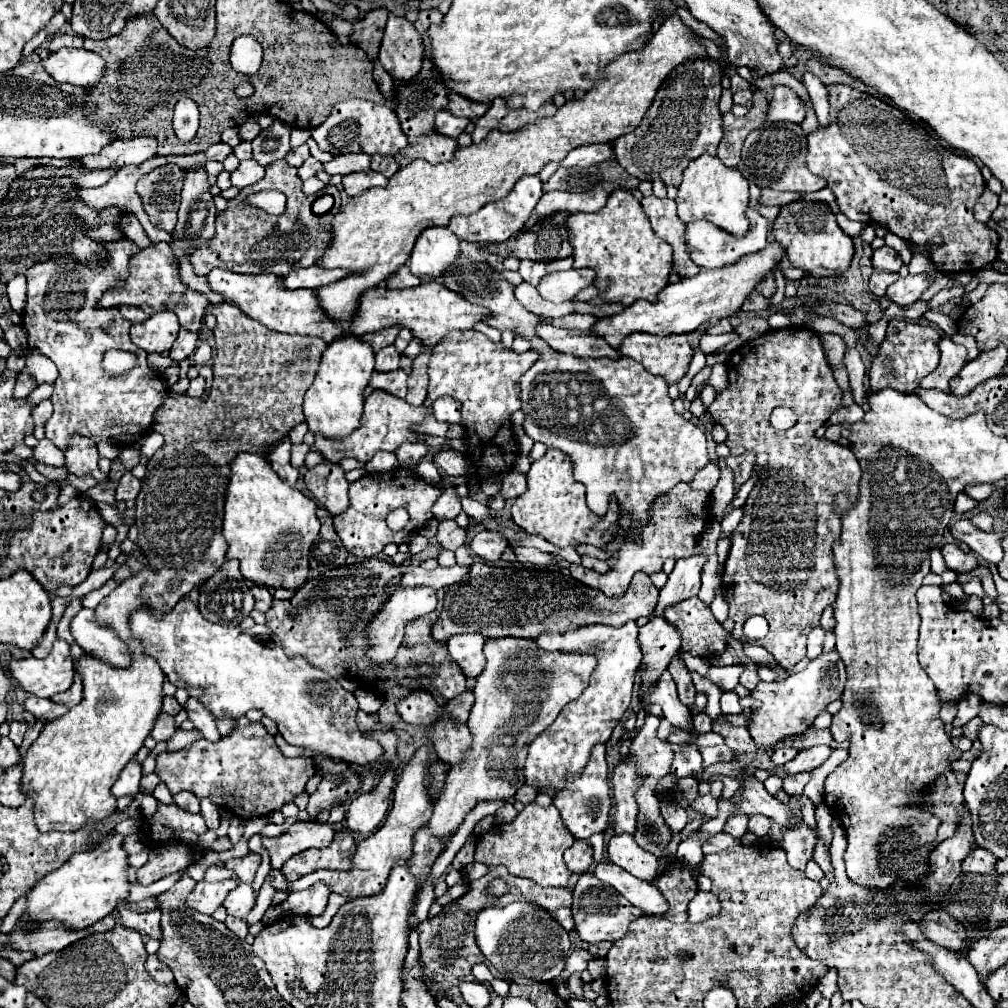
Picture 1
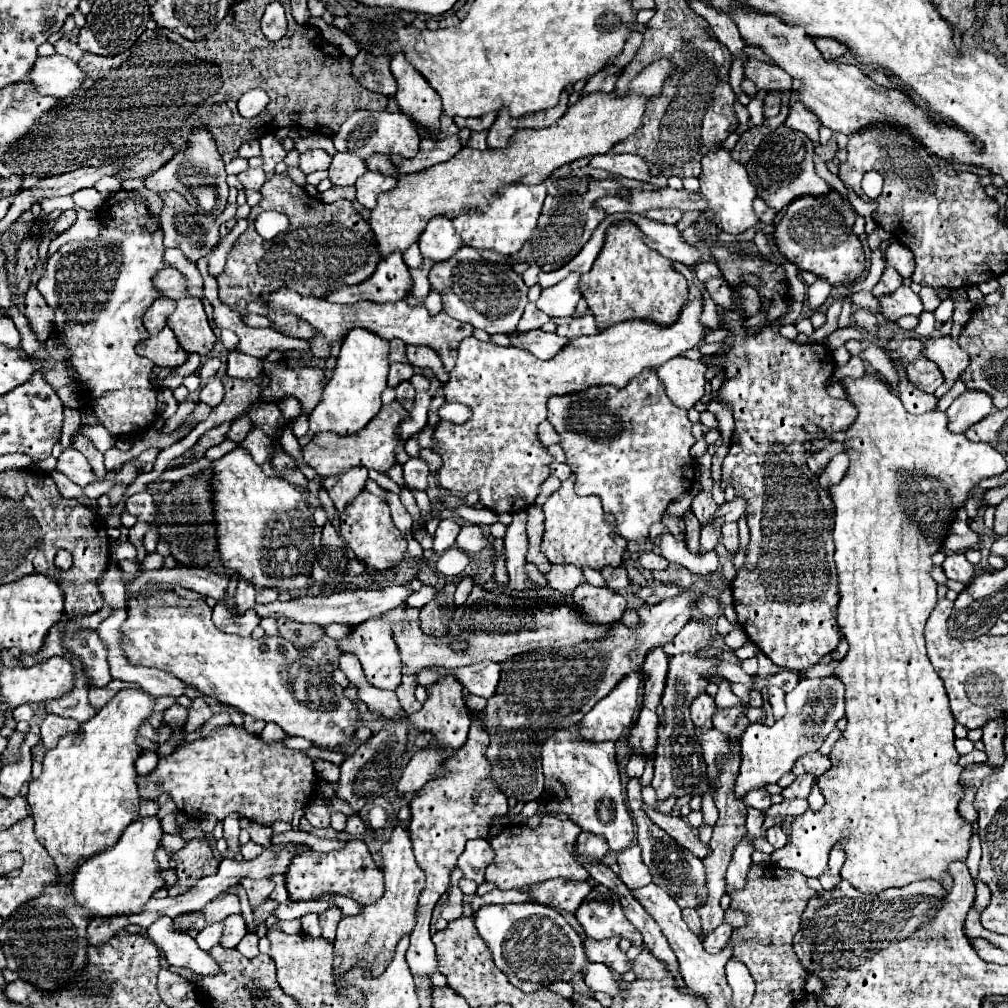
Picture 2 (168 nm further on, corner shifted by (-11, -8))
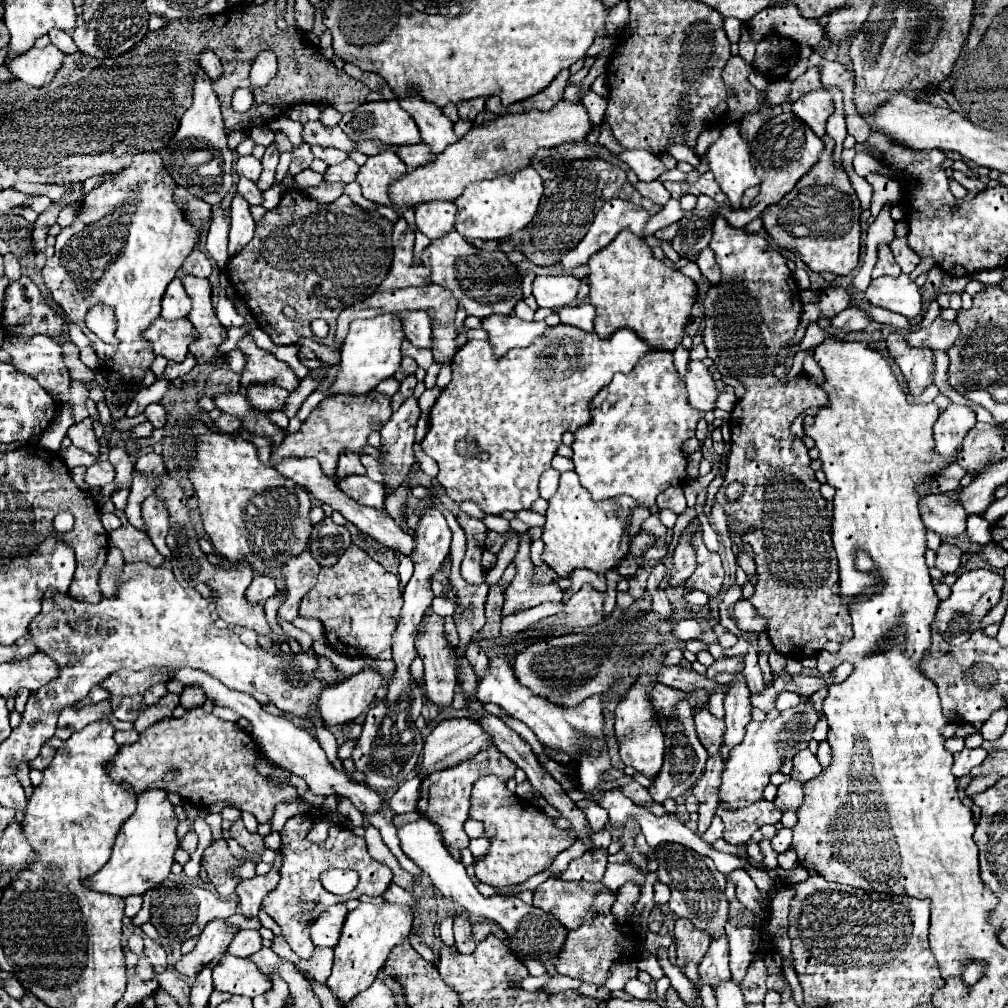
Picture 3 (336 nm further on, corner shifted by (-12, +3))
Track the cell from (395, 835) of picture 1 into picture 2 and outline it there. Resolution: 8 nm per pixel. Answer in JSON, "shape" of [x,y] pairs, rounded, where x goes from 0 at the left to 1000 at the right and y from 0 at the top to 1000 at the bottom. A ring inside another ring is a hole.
{"shape":[[[391,820],[387,834],[381,836],[377,844],[377,850],[381,860],[379,864],[383,884],[373,896],[361,898],[359,908],[339,910],[339,914],[335,916],[335,926],[331,934],[331,975],[335,975],[341,969],[341,965],[351,961],[359,953],[365,953],[369,957],[369,969],[379,967],[387,951],[391,949],[393,938],[399,932],[399,928],[407,928],[413,918],[413,898],[417,884],[421,882],[421,864],[413,858],[405,824],[399,820]]]}

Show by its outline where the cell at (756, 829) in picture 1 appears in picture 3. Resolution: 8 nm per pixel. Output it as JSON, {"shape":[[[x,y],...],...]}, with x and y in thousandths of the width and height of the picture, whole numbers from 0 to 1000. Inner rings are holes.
{"shape":[[[773,821],[771,827],[765,833],[765,839],[769,845],[779,845],[785,839],[785,823],[783,821]]]}

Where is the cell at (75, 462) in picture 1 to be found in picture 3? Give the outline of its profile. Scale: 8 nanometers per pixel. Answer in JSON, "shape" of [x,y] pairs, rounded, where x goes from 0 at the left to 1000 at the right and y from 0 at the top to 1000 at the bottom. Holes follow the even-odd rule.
{"shape":[[[84,415],[84,417],[78,419],[78,421],[72,421],[72,423],[66,427],[66,433],[70,435],[70,438],[72,438],[76,444],[88,448],[88,450],[94,452],[94,454],[98,452],[98,438],[96,438],[96,435],[94,435],[94,431],[92,431],[90,415]]]}

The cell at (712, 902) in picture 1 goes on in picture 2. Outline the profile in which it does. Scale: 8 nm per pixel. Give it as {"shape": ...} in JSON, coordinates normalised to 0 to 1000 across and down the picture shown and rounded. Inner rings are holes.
{"shape":[[[716,916],[712,922],[708,922],[704,928],[698,930],[698,941],[704,945],[716,943],[720,939],[724,928],[726,928],[726,920],[722,916]]]}

